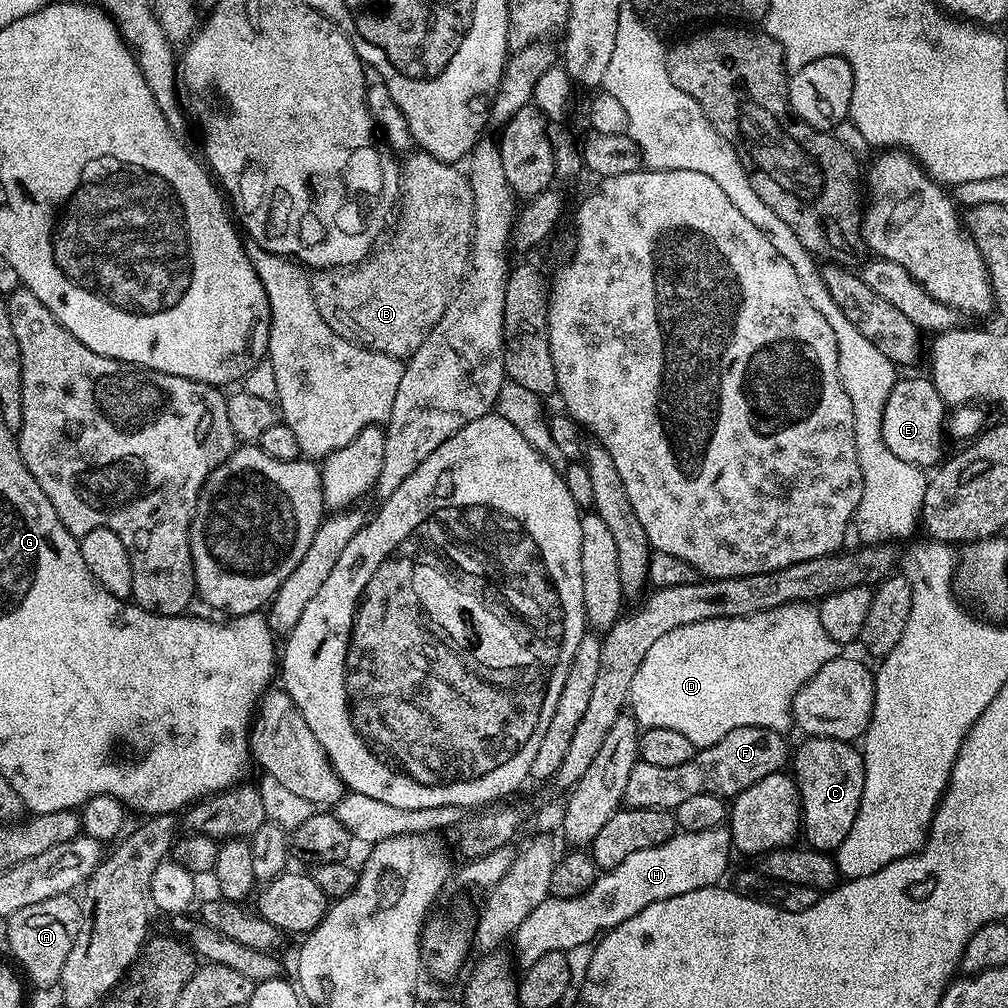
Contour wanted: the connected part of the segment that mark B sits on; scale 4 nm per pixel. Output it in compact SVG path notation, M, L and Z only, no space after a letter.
M416 150L405 155L400 164L400 199L392 237L390 232L367 260L347 268L325 268L311 277L318 314L322 314L334 334L361 348L397 358L411 358L418 346L426 342L464 279L472 254L474 194L470 194L467 175L456 168L459 167L455 163L434 158L428 152Z

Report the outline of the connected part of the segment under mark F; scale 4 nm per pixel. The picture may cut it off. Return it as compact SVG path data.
M742 726L738 730L730 730L726 738L719 740L714 746L699 749L695 756L682 766L652 766L640 760L634 770L630 770L630 778L626 782L623 803L629 808L663 808L675 810L686 798L694 798L694 794L714 794L725 798L734 798L746 786L754 786L766 774L781 771L789 763L790 748L785 733L766 730L758 726Z

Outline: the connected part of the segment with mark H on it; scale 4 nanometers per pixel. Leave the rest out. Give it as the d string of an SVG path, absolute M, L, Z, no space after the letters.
M721 826L710 830L698 830L697 832L677 831L665 844L659 844L646 850L638 850L626 858L618 866L607 869L601 873L588 891L584 891L578 898L558 899L547 897L519 924L512 935L514 950L521 969L526 969L534 964L542 954L557 951L567 951L572 947L578 947L584 943L591 943L598 935L612 928L617 928L626 918L634 918L646 906L654 902L662 902L674 898L678 894L690 894L690 890L702 890L719 885L728 868L728 859L734 856L732 847L732 833L727 827Z

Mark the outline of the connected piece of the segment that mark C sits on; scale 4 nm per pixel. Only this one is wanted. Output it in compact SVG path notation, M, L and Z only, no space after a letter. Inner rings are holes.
M809 736L801 741L800 749L795 749L791 757L790 768L800 791L802 836L808 839L807 847L832 854L854 826L864 785L864 758L861 749L846 740Z

